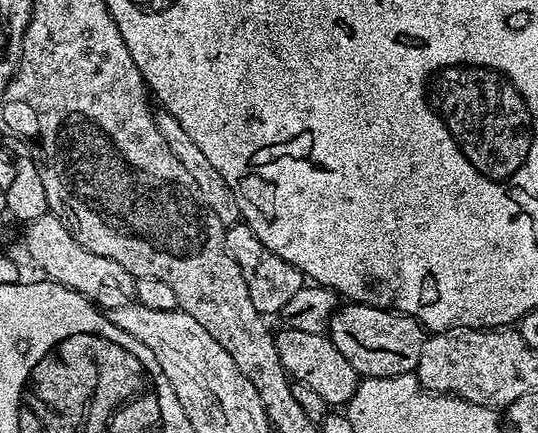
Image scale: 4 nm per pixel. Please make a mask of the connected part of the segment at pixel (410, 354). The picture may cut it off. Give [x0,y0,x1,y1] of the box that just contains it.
[328,303,428,378]

